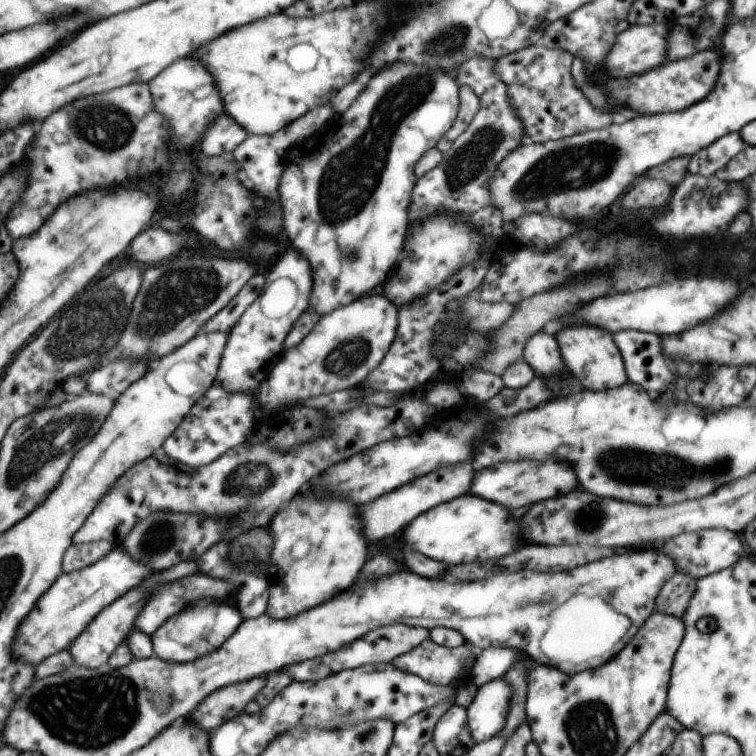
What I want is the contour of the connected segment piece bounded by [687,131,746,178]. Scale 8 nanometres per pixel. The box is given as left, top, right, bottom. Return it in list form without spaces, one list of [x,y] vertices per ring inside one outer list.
[[[733,132],[718,139],[710,147],[703,148],[696,155],[690,157],[687,172],[708,178],[717,175],[728,163],[732,162],[746,142],[741,132]]]

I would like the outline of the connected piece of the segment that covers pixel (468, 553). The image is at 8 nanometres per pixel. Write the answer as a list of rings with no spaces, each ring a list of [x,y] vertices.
[[[462,496],[450,504],[426,511],[414,524],[408,524],[404,534],[404,546],[420,552],[444,564],[484,562],[504,556],[518,548],[518,522],[510,518],[508,510],[478,496]]]

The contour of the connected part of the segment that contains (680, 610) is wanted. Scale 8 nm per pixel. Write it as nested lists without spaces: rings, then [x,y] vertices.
[[[674,573],[657,596],[656,610],[662,614],[682,618],[688,608],[693,591],[696,590],[697,580],[690,575]]]

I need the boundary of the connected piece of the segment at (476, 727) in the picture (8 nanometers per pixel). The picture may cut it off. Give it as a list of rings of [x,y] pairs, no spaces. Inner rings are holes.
[[[500,677],[477,687],[472,704],[467,708],[470,730],[469,745],[498,737],[506,724],[513,688]]]

